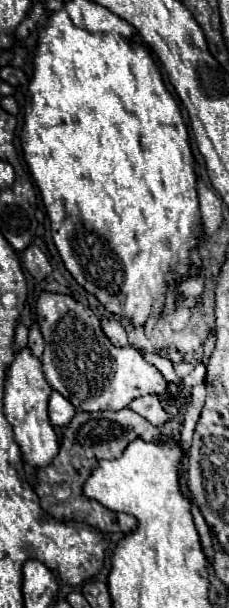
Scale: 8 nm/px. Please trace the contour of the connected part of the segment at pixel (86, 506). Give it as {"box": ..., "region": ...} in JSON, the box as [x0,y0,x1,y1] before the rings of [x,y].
{"box":[35,409,163,533],"region":[[[131,409],[121,411],[97,411],[97,413],[77,413],[69,427],[65,429],[61,449],[57,457],[45,469],[37,469],[35,493],[41,499],[43,511],[61,521],[85,521],[87,525],[105,531],[105,533],[129,533],[137,527],[137,519],[127,513],[115,513],[105,509],[101,503],[83,495],[83,485],[89,479],[89,473],[95,469],[101,459],[119,457],[125,447],[135,441],[161,441],[163,433],[159,427],[153,427],[149,421],[133,413]]]}

